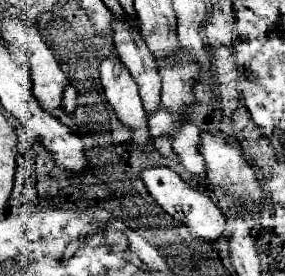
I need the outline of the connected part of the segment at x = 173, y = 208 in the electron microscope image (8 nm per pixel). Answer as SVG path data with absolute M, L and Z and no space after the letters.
M144 167L140 173L148 193L152 195L152 199L170 215L174 215L176 219L186 219L182 223L186 223L186 227L190 229L194 239L204 239L204 241L216 241L222 233L224 233L224 215L220 213L220 209L212 203L212 199L196 189L190 181L184 181L178 173L174 173L170 167Z

